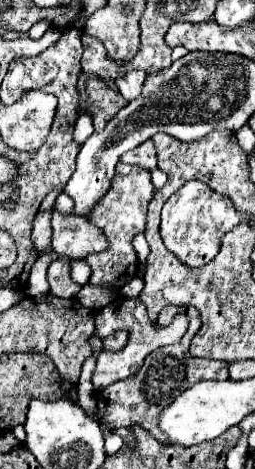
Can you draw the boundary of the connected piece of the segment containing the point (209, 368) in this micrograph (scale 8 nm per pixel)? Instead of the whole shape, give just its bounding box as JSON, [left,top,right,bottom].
[98,306,228,444]

